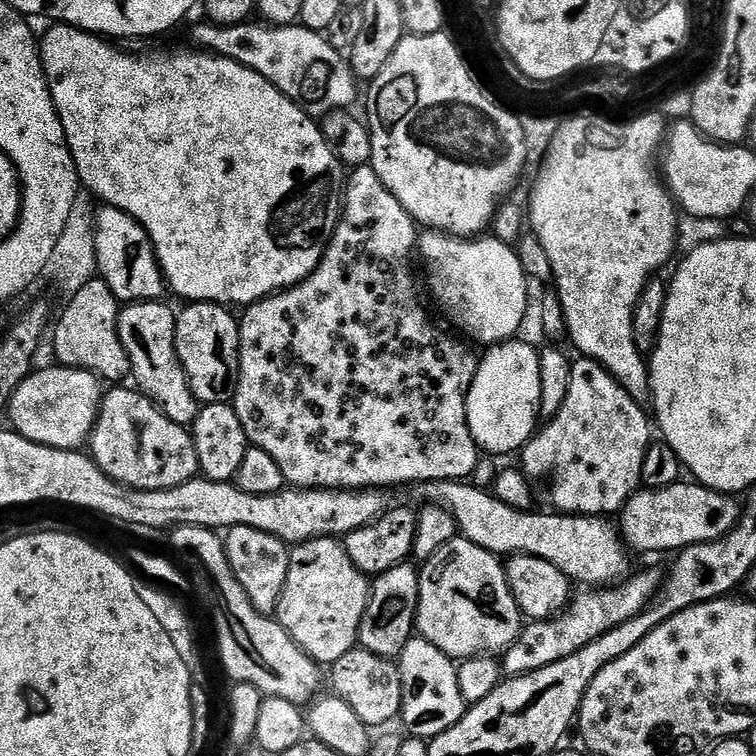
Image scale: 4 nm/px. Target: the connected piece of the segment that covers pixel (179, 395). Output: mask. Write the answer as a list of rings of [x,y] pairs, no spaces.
[[[137,300],[121,307],[118,334],[128,355],[128,367],[135,387],[176,424],[190,426],[200,413],[201,403],[190,390],[176,353],[176,312],[160,300]]]

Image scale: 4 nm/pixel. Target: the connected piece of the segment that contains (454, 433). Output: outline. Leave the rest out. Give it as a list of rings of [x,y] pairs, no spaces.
[[[370,166],[353,167],[350,175],[347,177],[344,185],[344,199],[340,209],[340,221],[336,223],[332,229],[332,237],[328,239],[328,244],[324,248],[324,256],[321,257],[320,263],[313,268],[312,273],[303,280],[301,284],[296,284],[293,288],[286,288],[282,292],[276,292],[273,296],[267,296],[264,300],[259,300],[257,304],[247,305],[243,309],[244,317],[239,317],[240,325],[240,369],[238,370],[238,378],[236,379],[236,395],[234,397],[234,407],[238,418],[242,422],[242,430],[246,430],[248,435],[248,443],[251,447],[266,450],[266,454],[270,454],[270,458],[274,458],[274,462],[278,462],[278,470],[282,470],[285,485],[291,486],[293,489],[302,488],[339,488],[341,490],[389,490],[395,484],[417,484],[423,485],[425,482],[434,480],[459,480],[467,481],[468,476],[476,468],[476,463],[482,459],[482,453],[477,448],[474,438],[470,434],[470,426],[468,425],[468,415],[466,414],[466,398],[470,386],[474,382],[474,374],[478,363],[477,353],[472,353],[473,349],[469,347],[463,339],[457,338],[455,335],[447,336],[440,328],[432,325],[430,317],[424,313],[424,308],[420,305],[420,300],[416,297],[416,288],[412,285],[412,280],[408,277],[408,267],[412,264],[412,256],[414,260],[414,249],[418,244],[418,225],[412,219],[412,215],[404,209],[402,204],[398,202],[398,198],[394,198],[394,194],[390,194],[390,190],[386,190],[386,186],[382,186],[382,180],[378,178],[378,174]]]

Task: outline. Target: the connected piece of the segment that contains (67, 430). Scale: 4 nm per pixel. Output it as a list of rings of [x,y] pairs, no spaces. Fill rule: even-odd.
[[[44,368],[33,371],[14,390],[12,399],[8,401],[6,415],[12,419],[11,427],[36,444],[45,444],[51,448],[66,448],[80,450],[92,435],[92,427],[96,424],[96,415],[100,412],[102,399],[102,381],[100,377],[87,372],[85,368]]]

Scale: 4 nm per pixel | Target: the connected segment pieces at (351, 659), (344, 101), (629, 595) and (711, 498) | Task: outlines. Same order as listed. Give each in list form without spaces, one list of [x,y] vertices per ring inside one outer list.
[[[357,646],[342,654],[342,658],[338,658],[338,662],[330,666],[330,672],[331,691],[342,702],[346,702],[369,729],[375,730],[374,728],[399,717],[402,706],[402,678],[400,665],[395,659],[370,654],[370,650]]]
[[[203,22],[192,32],[192,40],[197,49],[228,59],[262,74],[269,84],[286,94],[313,118],[321,118],[327,112],[348,108],[356,100],[358,81],[352,72],[352,65],[340,57],[340,52],[319,32],[295,24],[269,26],[267,23],[245,22],[233,28],[221,28],[218,24]]]
[[[640,572],[637,576],[629,575],[623,582],[611,586],[577,591],[560,615],[552,616],[549,620],[534,620],[521,627],[518,639],[503,653],[503,675],[509,677],[530,674],[534,670],[542,670],[542,666],[570,658],[570,654],[582,650],[582,646],[594,642],[594,638],[606,634],[606,630],[612,630],[614,626],[620,626],[622,622],[637,616],[652,600],[661,583],[661,573]]]
[[[677,482],[665,488],[637,490],[618,513],[618,531],[627,547],[636,552],[669,552],[722,538],[735,526],[742,511],[735,499],[699,482]]]

